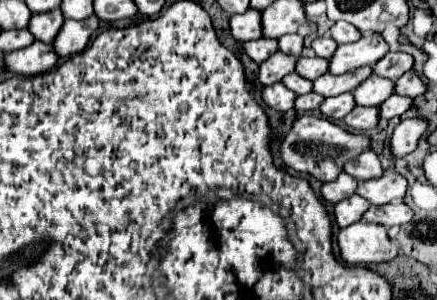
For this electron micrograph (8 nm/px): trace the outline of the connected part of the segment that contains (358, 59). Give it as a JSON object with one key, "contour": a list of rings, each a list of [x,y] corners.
{"contour":[[[363,34],[353,44],[337,46],[335,54],[329,60],[331,74],[345,74],[361,66],[373,66],[389,52],[387,42],[381,34]]]}

